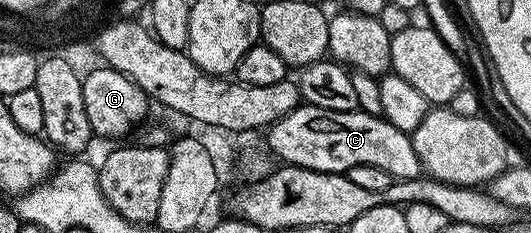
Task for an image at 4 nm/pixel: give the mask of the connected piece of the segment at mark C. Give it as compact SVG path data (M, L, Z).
M304 103L267 128L266 135L269 149L284 165L340 175L355 167L377 167L390 173L393 180L418 179L422 175L422 164L418 153L414 153L411 134L394 129L381 116L359 109L335 111Z

